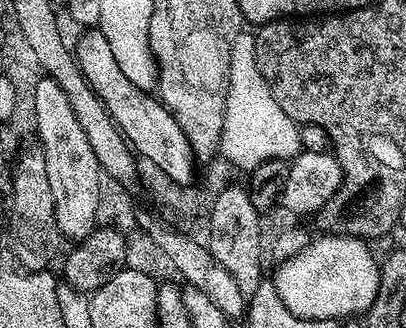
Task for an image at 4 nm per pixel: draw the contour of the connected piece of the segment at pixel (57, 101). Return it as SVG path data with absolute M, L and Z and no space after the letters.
M43 77L35 84L35 131L39 134L37 143L43 148L46 172L53 189L53 205L56 206L56 221L60 236L80 241L96 230L98 185L101 178L101 168L93 149L89 145L89 137L85 137L85 129L77 122L77 113L73 113L73 105L69 105L69 97L57 81Z

